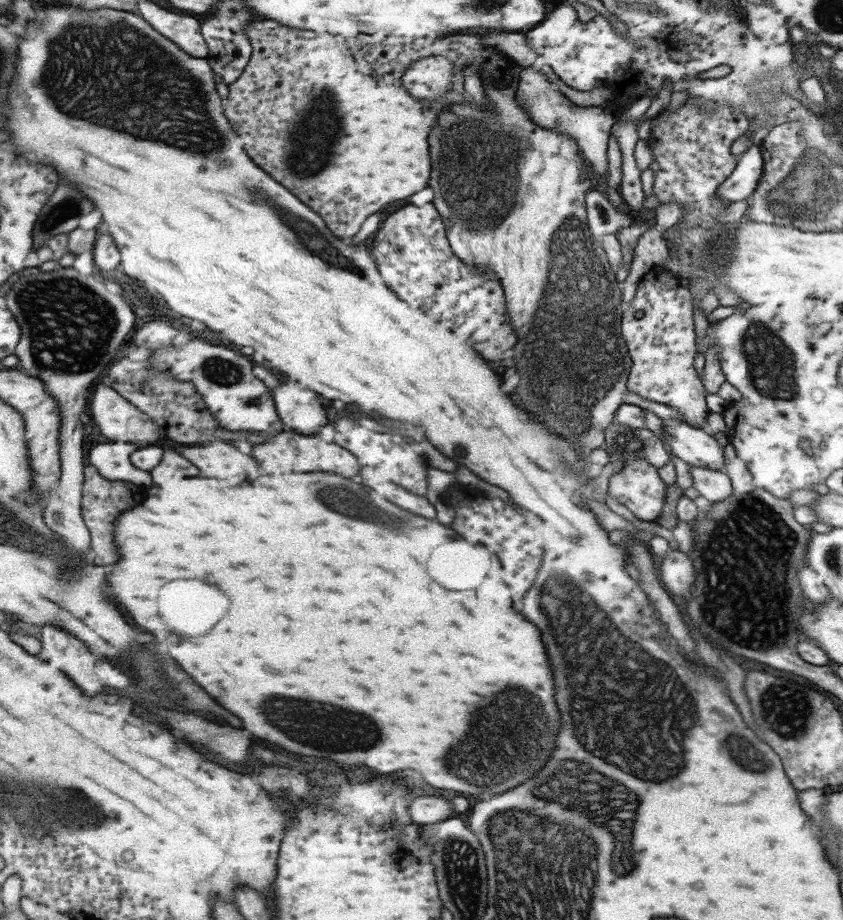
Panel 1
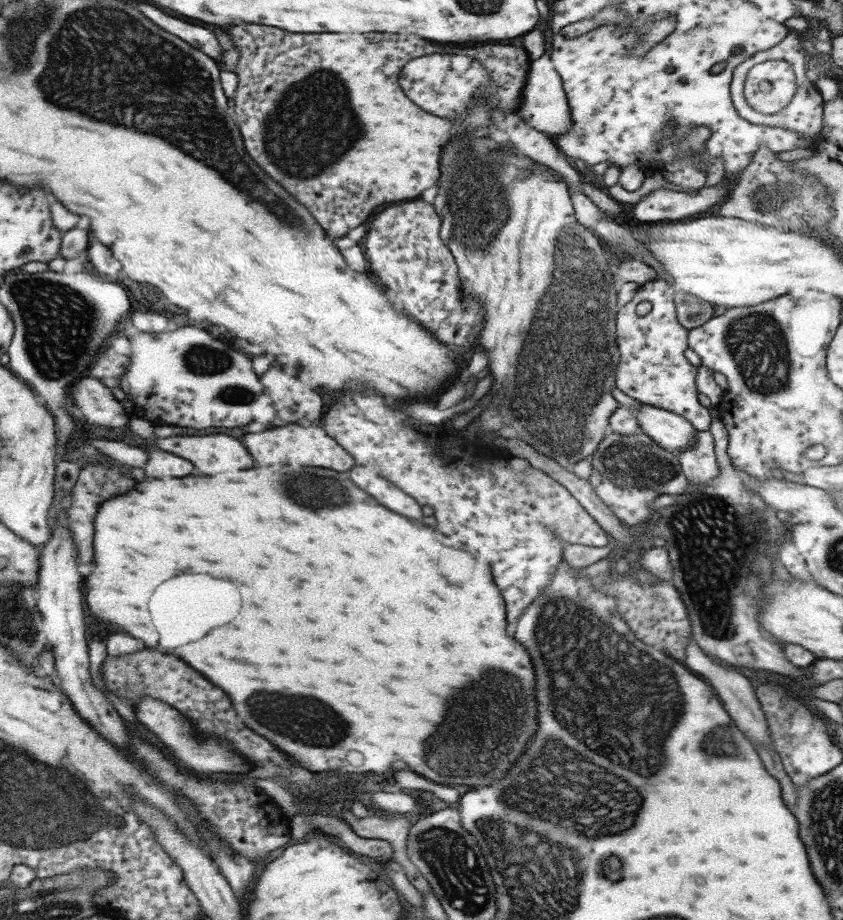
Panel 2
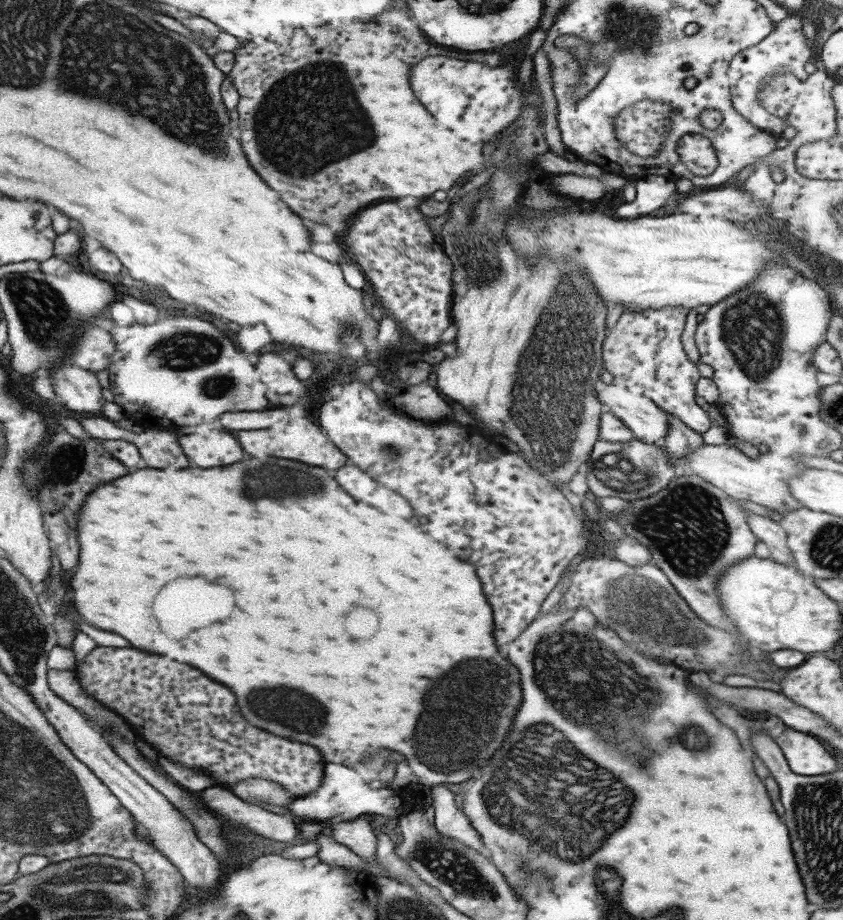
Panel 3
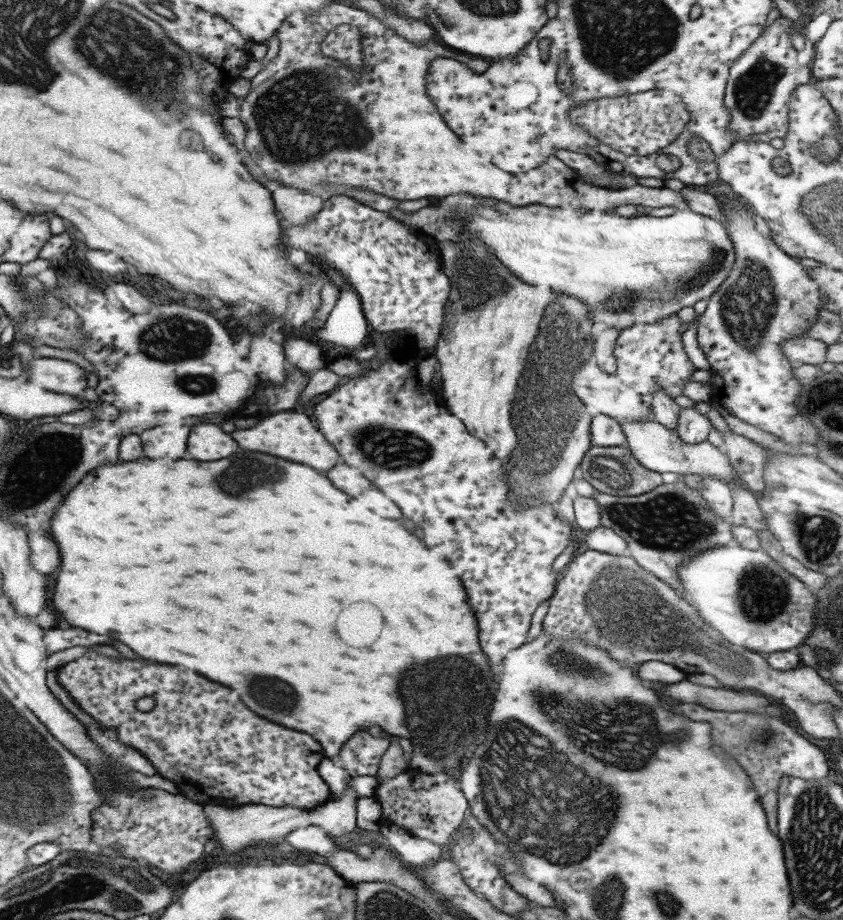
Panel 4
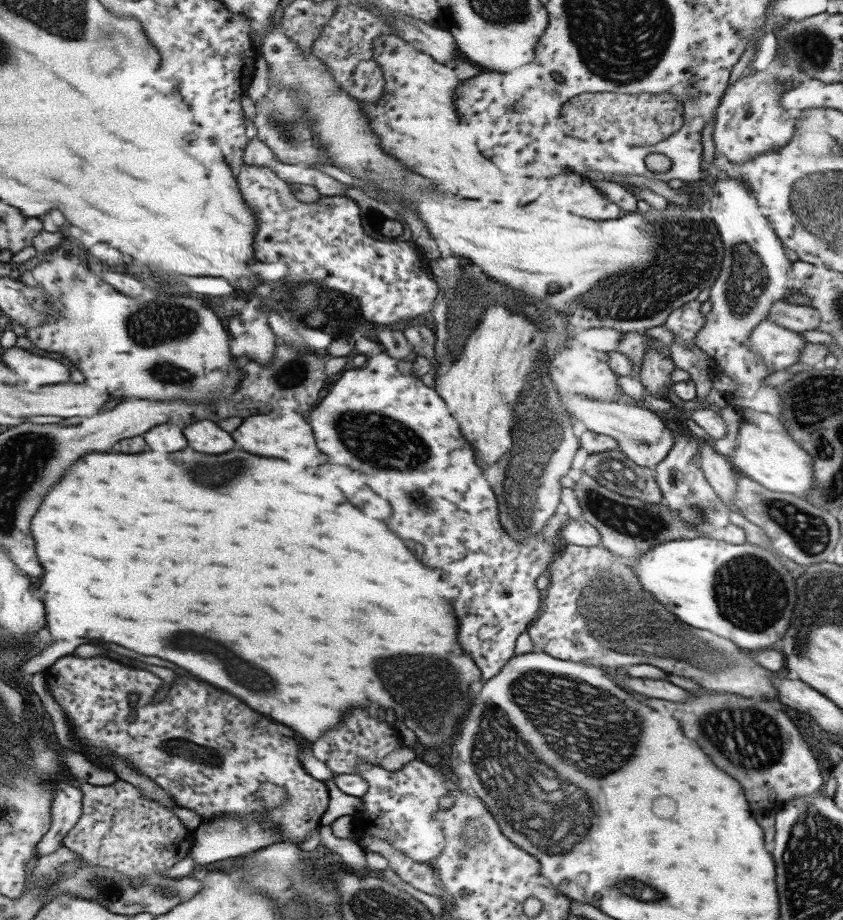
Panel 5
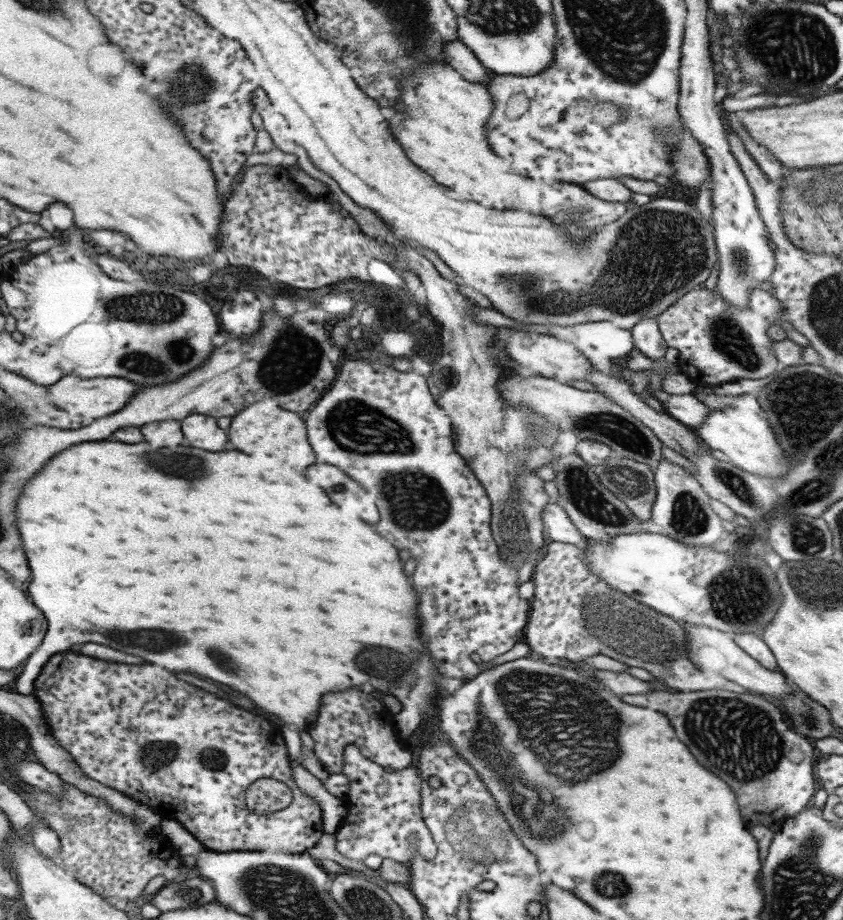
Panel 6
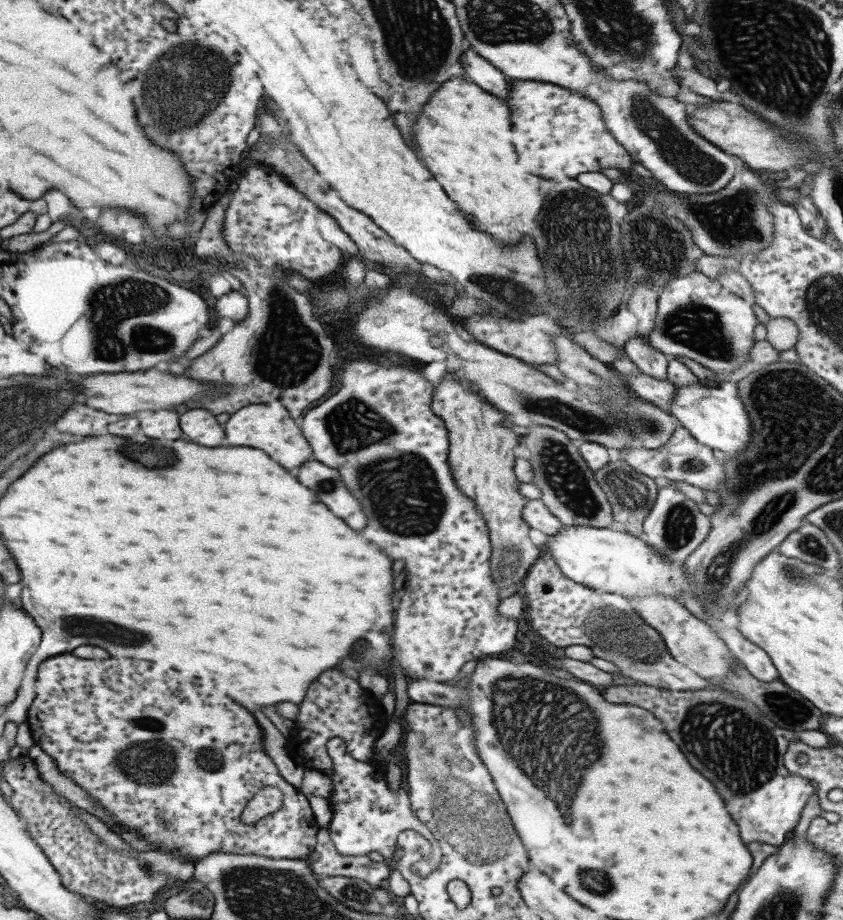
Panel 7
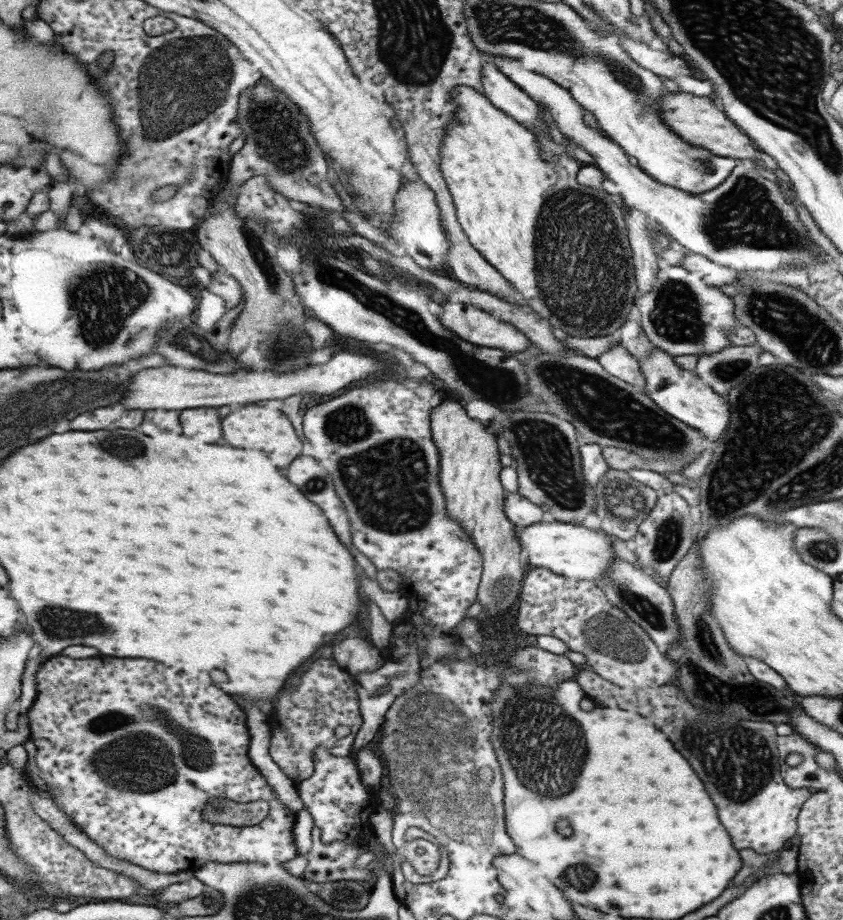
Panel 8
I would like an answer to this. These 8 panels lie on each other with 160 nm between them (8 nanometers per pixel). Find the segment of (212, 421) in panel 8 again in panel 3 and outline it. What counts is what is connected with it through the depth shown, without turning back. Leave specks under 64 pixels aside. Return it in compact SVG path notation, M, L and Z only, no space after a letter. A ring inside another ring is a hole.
M227 432L189 434L181 436L177 442L183 454L189 458L189 462L199 468L233 464L243 456L237 440Z

